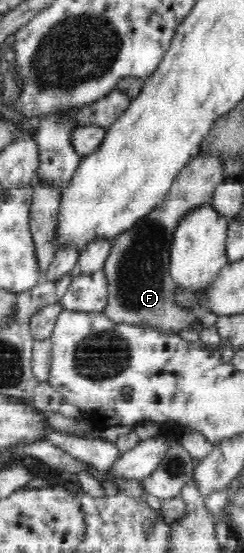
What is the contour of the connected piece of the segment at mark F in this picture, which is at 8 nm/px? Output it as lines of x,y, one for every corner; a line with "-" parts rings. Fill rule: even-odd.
200,156
193,157
176,175
174,182
168,191
167,200
160,202
159,206
146,216
146,220
140,220
134,227
112,241
113,245
103,264
104,274
108,281
108,294
106,311
103,314
113,322
128,325
143,325
146,327
162,329
164,331
175,331
179,333
184,328
192,328
192,325
201,320
201,312
185,311
184,308
176,306
173,302
173,293
176,292
177,284
170,274
170,254
169,249
172,246
173,232
177,224
180,224
183,216
192,212
194,208
210,203
215,194
215,188
222,184
222,160
223,156

